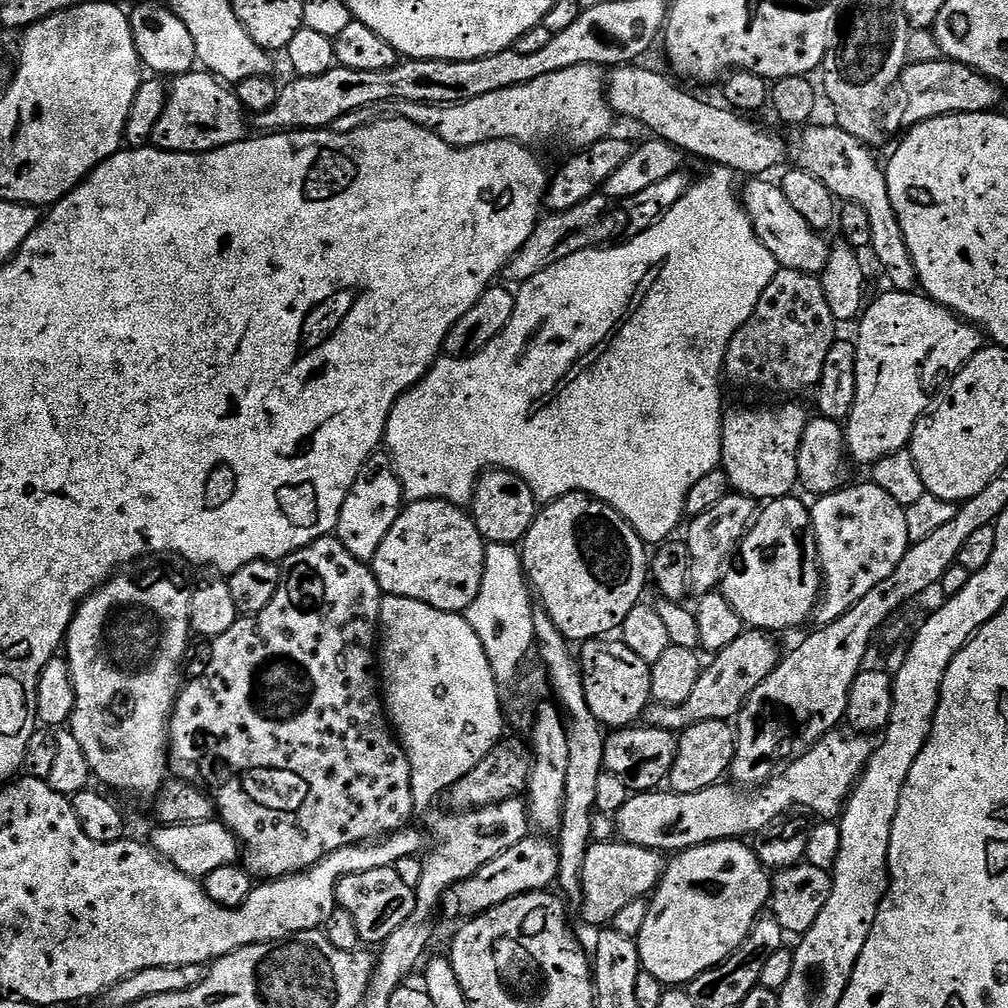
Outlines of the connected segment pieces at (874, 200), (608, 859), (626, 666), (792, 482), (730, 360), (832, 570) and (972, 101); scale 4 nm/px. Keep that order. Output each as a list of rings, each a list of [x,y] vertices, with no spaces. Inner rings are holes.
[[[835,123],[820,124],[817,128],[808,126],[803,129],[801,136],[796,136],[790,140],[790,156],[794,161],[795,167],[801,168],[804,172],[814,174],[814,178],[818,178],[818,182],[822,182],[822,186],[826,186],[826,190],[830,190],[830,194],[835,196],[837,201],[849,204],[850,202],[858,202],[858,206],[862,206],[862,210],[866,210],[866,214],[870,217],[870,238],[872,246],[871,255],[876,255],[876,260],[880,263],[880,268],[884,271],[884,276],[889,280],[891,287],[898,292],[911,292],[917,287],[916,271],[914,270],[914,258],[910,258],[910,250],[906,246],[906,238],[902,234],[902,226],[898,222],[898,214],[894,210],[894,206],[890,202],[890,190],[888,189],[888,178],[882,164],[876,161],[876,156],[871,147],[863,144],[858,138],[854,138],[854,134],[846,134],[846,130],[842,130]]]
[[[596,842],[589,847],[586,862],[582,866],[582,890],[584,902],[582,913],[588,924],[611,925],[612,919],[626,905],[643,900],[655,892],[656,885],[664,875],[666,860],[655,848],[643,848],[623,842]]]
[[[620,638],[585,640],[579,645],[580,669],[586,686],[586,706],[605,729],[631,728],[653,703],[650,690],[651,664],[642,662]],[[616,639],[616,640],[612,640]]]
[[[780,404],[777,408],[736,408],[723,417],[724,437],[720,462],[732,492],[751,496],[757,502],[777,500],[797,491],[798,446],[810,413],[800,404]]]
[[[780,268],[774,274],[770,286],[762,290],[762,298],[758,298],[758,306],[754,306],[754,314],[746,318],[746,322],[730,338],[730,346],[724,355],[723,375],[736,388],[761,388],[764,392],[804,392],[815,389],[822,378],[822,366],[826,363],[826,354],[830,354],[830,346],[838,338],[838,321],[830,314],[830,306],[826,302],[826,294],[822,290],[817,277]]]
[[[855,484],[819,497],[810,508],[822,577],[822,595],[814,613],[820,626],[842,618],[878,582],[890,578],[909,545],[905,508],[877,484]]]
[[[941,58],[921,64],[909,63],[900,75],[899,91],[904,91],[905,125],[921,124],[939,116],[957,116],[975,112],[991,113],[1000,104],[1002,88],[990,77],[956,60]]]

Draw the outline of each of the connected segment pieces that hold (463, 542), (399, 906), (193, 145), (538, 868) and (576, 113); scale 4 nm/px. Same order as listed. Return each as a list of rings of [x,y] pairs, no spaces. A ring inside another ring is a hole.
[[[414,500],[390,526],[390,534],[382,538],[382,546],[378,546],[370,567],[381,593],[417,600],[443,612],[464,614],[470,602],[478,598],[478,586],[482,586],[485,545],[475,520],[461,505],[445,500]]]
[[[395,868],[366,870],[366,874],[350,874],[342,878],[336,887],[336,903],[349,912],[361,941],[365,945],[379,946],[398,930],[398,926],[402,926],[402,922],[406,922],[406,918],[410,918],[410,914],[414,914],[416,889],[406,886],[406,882],[398,878]]]
[[[193,70],[171,81],[166,110],[162,118],[158,118],[158,126],[154,126],[151,143],[167,152],[212,152],[215,148],[225,148],[245,139],[249,135],[248,124],[250,128],[244,107],[227,83],[221,82],[207,70]]]
[[[529,834],[522,842],[514,842],[510,850],[502,850],[498,858],[490,858],[482,870],[470,874],[462,882],[450,886],[444,892],[442,916],[455,922],[467,922],[475,916],[481,916],[494,906],[502,906],[502,902],[510,902],[510,898],[518,898],[527,892],[542,892],[556,884],[560,850],[551,839],[540,834]]]
[[[597,64],[586,66],[570,66],[570,70],[554,70],[554,74],[542,74],[542,78],[534,78],[534,82],[526,82],[522,86],[510,86],[510,90],[494,90],[491,94],[482,94],[482,98],[470,98],[464,104],[405,104],[395,105],[395,115],[402,120],[409,120],[418,126],[428,128],[442,142],[455,148],[478,146],[491,140],[516,140],[519,144],[537,146],[543,140],[552,140],[561,136],[568,144],[577,144],[577,149],[586,149],[599,140],[606,139],[613,131],[614,113],[608,104],[606,91],[606,72]]]

